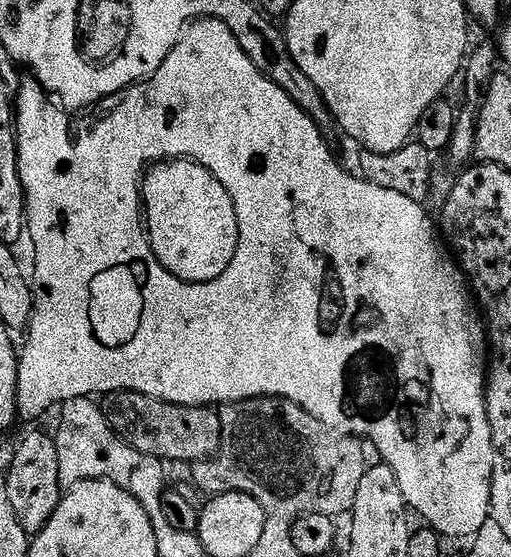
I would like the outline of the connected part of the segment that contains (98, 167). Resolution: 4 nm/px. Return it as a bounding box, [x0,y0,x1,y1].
[16,16,494,539]

